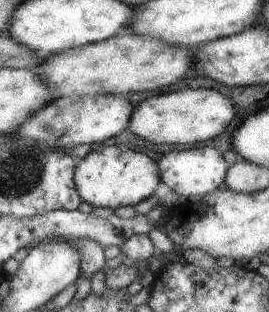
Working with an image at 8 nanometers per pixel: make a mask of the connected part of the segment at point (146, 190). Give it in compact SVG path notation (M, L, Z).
M103 146L89 152L76 167L75 181L82 200L92 207L113 208L134 206L154 194L159 182L159 170L154 160L132 150L120 151L120 146Z

